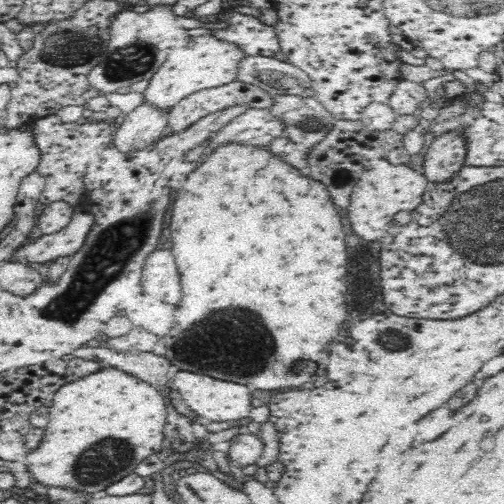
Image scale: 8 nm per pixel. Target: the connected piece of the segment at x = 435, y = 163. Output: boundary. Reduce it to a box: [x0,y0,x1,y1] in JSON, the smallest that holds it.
[423,132,467,184]

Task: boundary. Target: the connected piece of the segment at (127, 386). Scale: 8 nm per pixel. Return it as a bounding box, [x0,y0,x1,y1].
[26,367,168,495]

